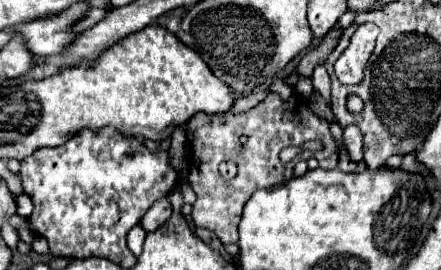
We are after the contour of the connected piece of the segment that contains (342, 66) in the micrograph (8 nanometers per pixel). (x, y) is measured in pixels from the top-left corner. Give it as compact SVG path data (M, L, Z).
M364 23L356 29L350 41L350 47L342 53L334 64L335 73L344 85L356 85L364 77L364 69L374 49L374 41L380 29L374 23Z

